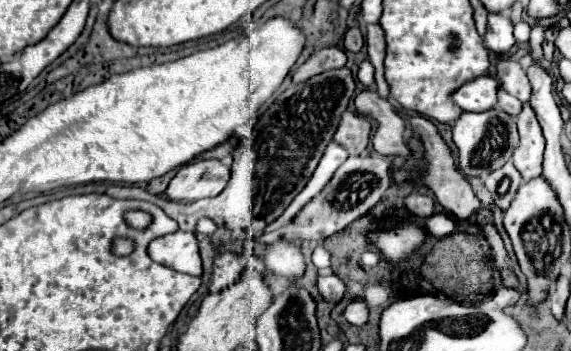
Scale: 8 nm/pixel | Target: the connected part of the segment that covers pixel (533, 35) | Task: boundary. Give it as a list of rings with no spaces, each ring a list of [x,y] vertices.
[[[537,23],[534,27],[532,27],[530,32],[530,48],[532,50],[532,58],[534,60],[538,60],[546,70],[550,68],[550,64],[544,60],[543,51],[542,51],[542,43],[544,41],[544,33],[547,28],[541,26]]]

